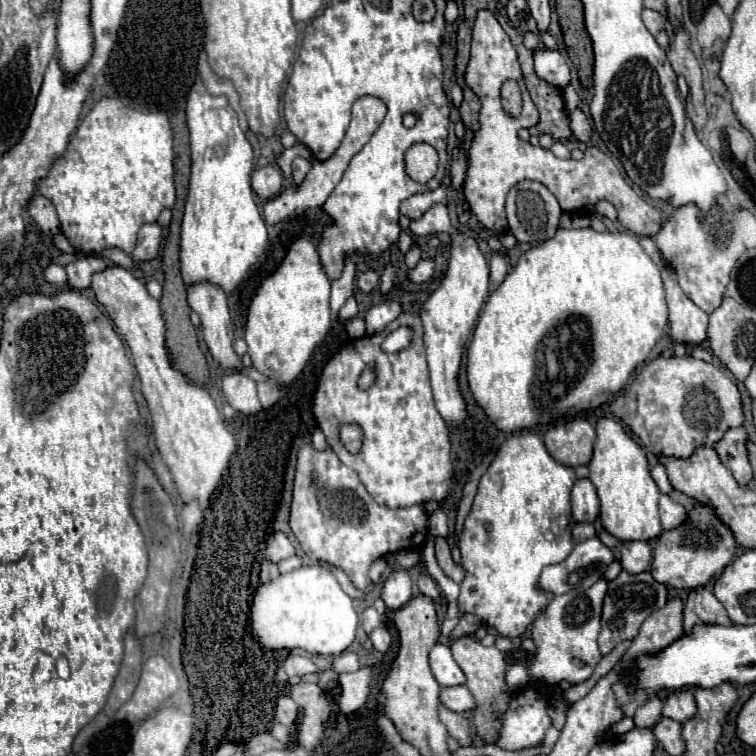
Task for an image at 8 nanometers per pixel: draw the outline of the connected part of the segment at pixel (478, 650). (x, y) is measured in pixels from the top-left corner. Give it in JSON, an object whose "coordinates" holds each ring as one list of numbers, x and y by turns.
{"coordinates":[[457,638,451,644,451,652,467,678,465,686,469,688,469,692,475,696,475,702,477,702,477,706,473,708,475,732,483,744,495,744,495,736,499,736,499,716,507,712,509,700,511,700,511,694,509,694,511,688,507,688,507,682,505,682,505,670,507,670,505,658,495,646,485,648,471,638]]}

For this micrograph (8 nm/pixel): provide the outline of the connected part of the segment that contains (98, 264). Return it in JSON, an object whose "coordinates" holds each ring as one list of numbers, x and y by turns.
{"coordinates":[[81,258,65,266,69,276,69,286,73,290,87,290,91,286,91,276,95,272,103,272,107,268,107,262,101,258]]}

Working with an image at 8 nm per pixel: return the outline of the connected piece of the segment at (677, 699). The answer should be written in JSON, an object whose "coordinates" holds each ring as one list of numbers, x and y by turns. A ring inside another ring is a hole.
{"coordinates":[[677,690,665,698,665,708,663,708,665,718,673,718,683,724,691,720,695,712,697,712,697,704,695,704,695,694,691,690]]}

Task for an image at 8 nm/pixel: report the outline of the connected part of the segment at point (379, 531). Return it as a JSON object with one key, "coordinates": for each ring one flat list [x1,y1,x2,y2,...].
{"coordinates":[[303,444,297,456,289,526,301,550,311,560,327,562,345,570,353,584,365,590,371,584,369,566,373,560,401,550,425,548,429,536,429,514,425,506,397,510,379,506,367,494,357,472,341,464,335,452,319,452,311,444]]}

